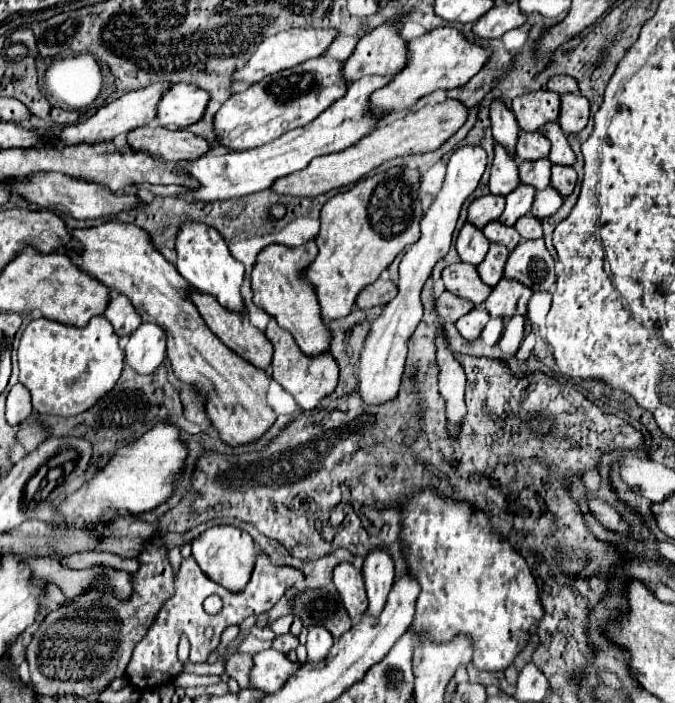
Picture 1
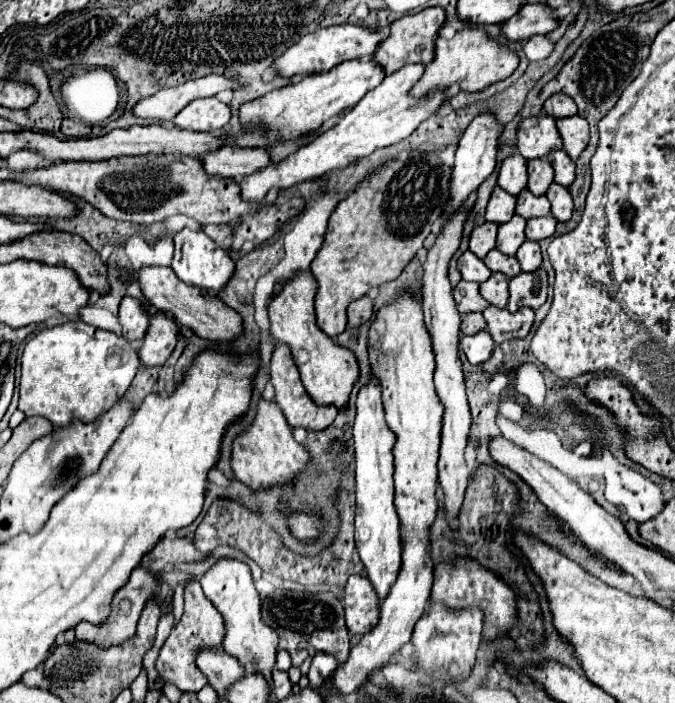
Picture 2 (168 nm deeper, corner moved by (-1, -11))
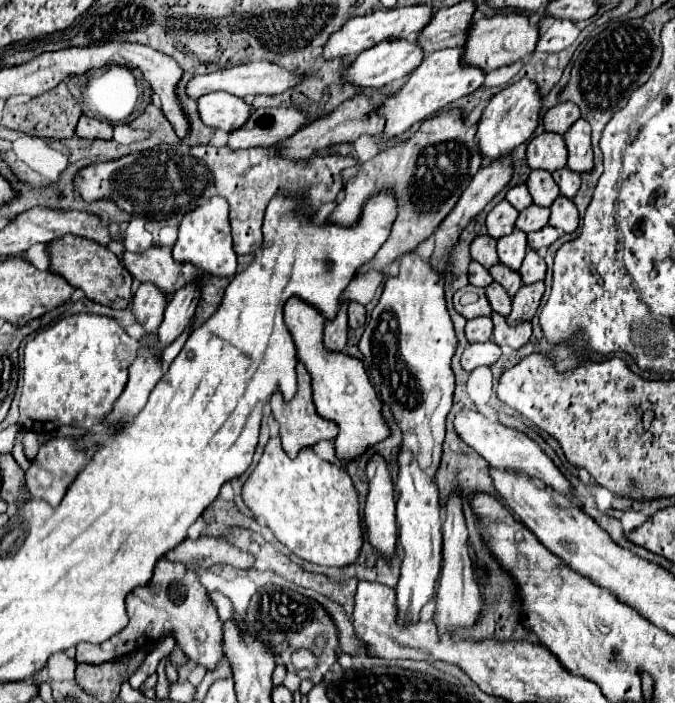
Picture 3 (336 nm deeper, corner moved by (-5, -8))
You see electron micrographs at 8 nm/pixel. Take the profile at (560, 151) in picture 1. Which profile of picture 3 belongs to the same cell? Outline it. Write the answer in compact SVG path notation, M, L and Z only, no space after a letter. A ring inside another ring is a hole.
M564 167L564 169L558 169L556 173L552 173L552 177L554 177L556 185L560 187L560 195L564 195L568 199L574 199L574 195L580 189L580 175L570 171L568 167Z

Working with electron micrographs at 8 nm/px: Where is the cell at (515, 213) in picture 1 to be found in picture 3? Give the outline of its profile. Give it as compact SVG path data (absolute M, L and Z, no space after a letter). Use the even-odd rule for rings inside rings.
M518 229L512 235L506 235L498 241L496 251L498 251L498 259L502 265L506 265L508 269L520 269L522 259L526 255L526 235L520 233Z

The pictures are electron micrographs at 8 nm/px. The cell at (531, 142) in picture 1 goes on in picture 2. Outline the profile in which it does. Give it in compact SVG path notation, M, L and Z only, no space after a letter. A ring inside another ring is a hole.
M528 160L528 188L532 194L544 194L554 180L552 164L544 160Z

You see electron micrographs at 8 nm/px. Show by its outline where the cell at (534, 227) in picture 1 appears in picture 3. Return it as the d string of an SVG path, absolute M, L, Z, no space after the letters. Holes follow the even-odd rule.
M530 249L526 253L526 257L524 257L524 261L522 261L522 267L518 271L520 271L520 277L522 277L522 285L532 285L532 283L544 279L546 263L536 251Z

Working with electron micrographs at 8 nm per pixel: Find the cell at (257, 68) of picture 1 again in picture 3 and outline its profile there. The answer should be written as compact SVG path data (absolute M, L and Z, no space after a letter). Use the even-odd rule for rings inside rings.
M410 5L410 7L400 7L400 9L378 9L374 13L354 17L346 25L342 25L340 31L330 35L328 43L324 45L324 59L334 59L334 57L346 57L354 59L358 57L364 49L370 49L372 45L378 45L384 39L414 39L422 33L424 25L428 25L428 19L432 19L434 9L430 5Z

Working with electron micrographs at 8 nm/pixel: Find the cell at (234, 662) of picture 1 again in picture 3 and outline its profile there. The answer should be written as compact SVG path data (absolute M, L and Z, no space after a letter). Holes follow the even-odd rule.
M160 559L152 577L150 587L138 587L126 597L128 617L130 623L116 633L116 637L110 637L108 641L100 645L92 643L80 643L76 647L76 663L88 663L88 665L100 665L108 663L120 657L130 655L132 651L138 651L146 643L158 641L162 635L172 635L176 639L176 645L184 649L184 653L198 665L206 669L216 669L222 653L222 621L216 613L214 603L208 597L208 591L202 587L198 575L184 563L172 563L168 559Z

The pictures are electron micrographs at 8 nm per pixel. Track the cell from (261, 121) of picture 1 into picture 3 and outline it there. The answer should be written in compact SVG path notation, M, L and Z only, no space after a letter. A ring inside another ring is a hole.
M396 39L396 41L382 41L376 47L360 53L350 67L344 71L344 79L352 85L358 87L366 87L366 89L380 89L396 79L402 79L404 75L412 73L412 69L416 69L416 65L420 65L420 61L424 59L422 47L418 45L418 41L408 41L408 39Z

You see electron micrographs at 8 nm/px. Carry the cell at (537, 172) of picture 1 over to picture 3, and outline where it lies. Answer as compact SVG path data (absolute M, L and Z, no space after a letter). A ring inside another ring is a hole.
M530 205L528 209L524 209L518 219L516 219L516 229L524 231L524 233L532 233L532 231L540 231L546 223L548 223L548 215L550 209L546 207L538 207L538 205Z

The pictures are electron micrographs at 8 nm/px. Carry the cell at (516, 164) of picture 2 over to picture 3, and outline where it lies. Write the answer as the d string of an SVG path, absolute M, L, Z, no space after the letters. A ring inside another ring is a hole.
M516 185L516 187L512 187L512 189L508 191L508 195L506 195L506 201L508 201L510 205L514 205L516 211L524 211L528 205L532 205L532 197L530 197L526 185Z

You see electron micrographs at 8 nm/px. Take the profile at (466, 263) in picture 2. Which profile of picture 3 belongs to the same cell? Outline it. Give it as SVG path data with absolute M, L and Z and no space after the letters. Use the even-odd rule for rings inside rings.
M476 261L470 263L468 275L470 275L470 285L476 285L476 287L488 287L488 285L492 283L492 277L490 277L488 269L482 267L482 265L476 263Z

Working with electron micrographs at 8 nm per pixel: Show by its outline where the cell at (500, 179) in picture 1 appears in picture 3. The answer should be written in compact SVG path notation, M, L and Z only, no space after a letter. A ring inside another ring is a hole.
M500 201L486 217L486 227L488 227L488 235L492 235L492 239L500 239L504 235L510 235L514 231L514 221L518 217L518 211L508 203L508 201Z

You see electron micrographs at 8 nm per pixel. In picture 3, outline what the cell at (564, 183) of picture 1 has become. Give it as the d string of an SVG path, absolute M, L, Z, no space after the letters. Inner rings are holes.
M558 197L550 207L550 225L564 233L574 233L578 227L578 209L568 197Z

